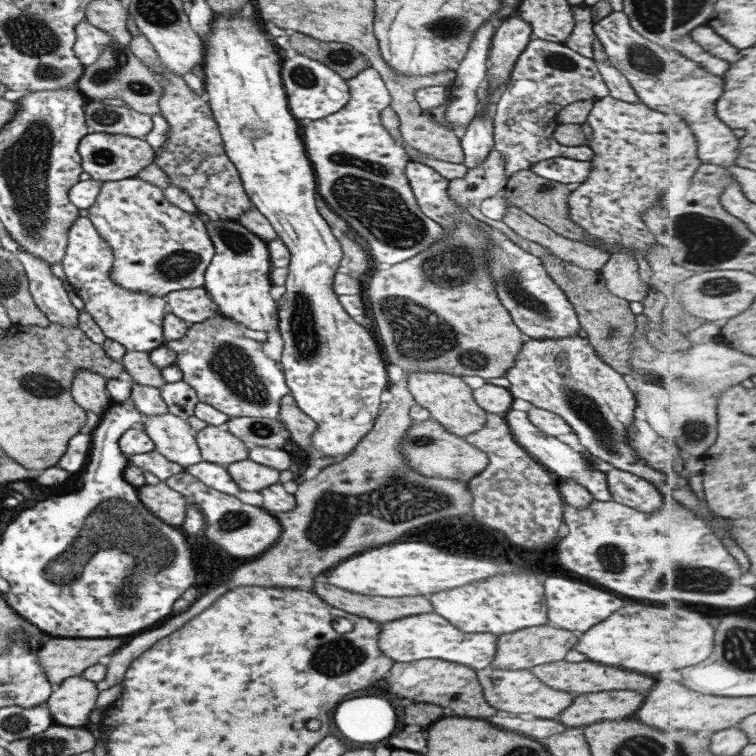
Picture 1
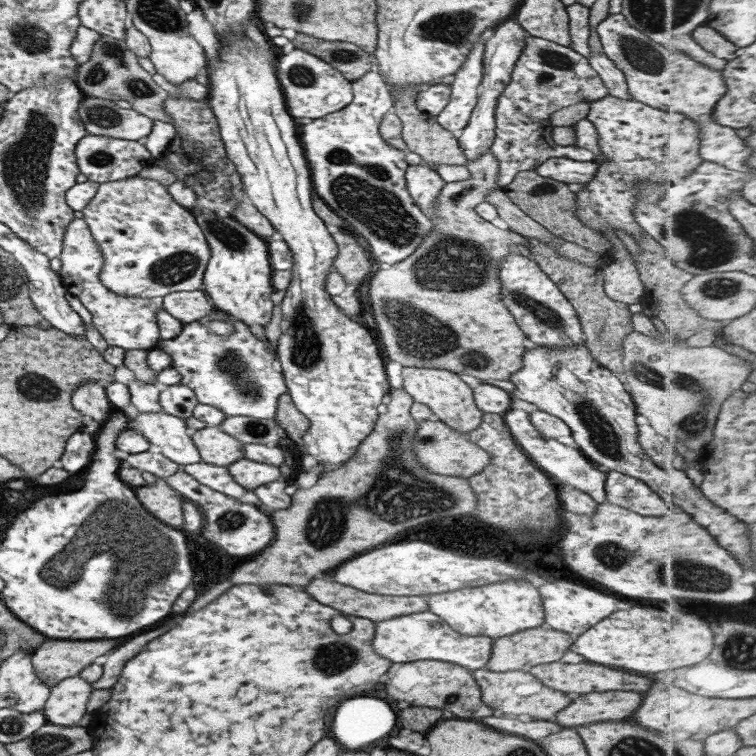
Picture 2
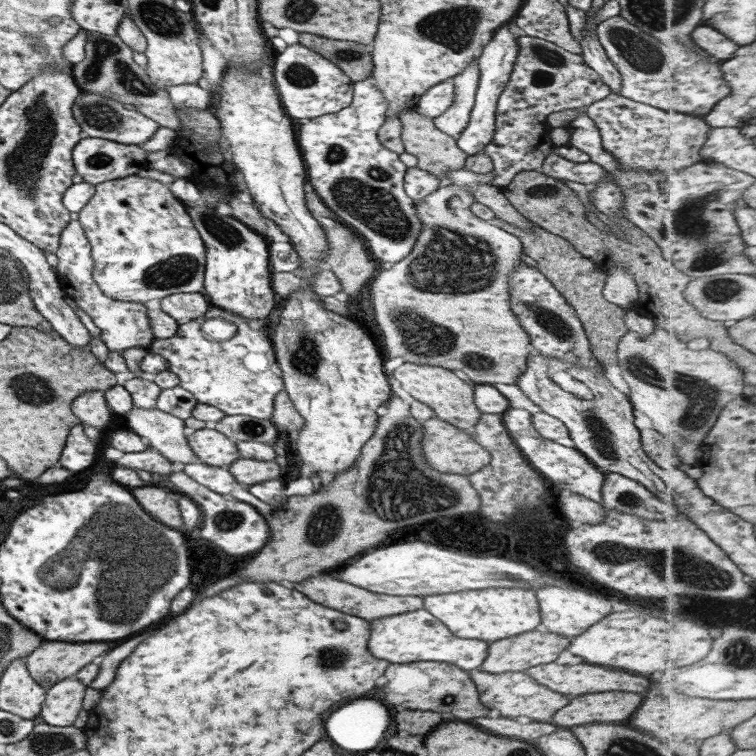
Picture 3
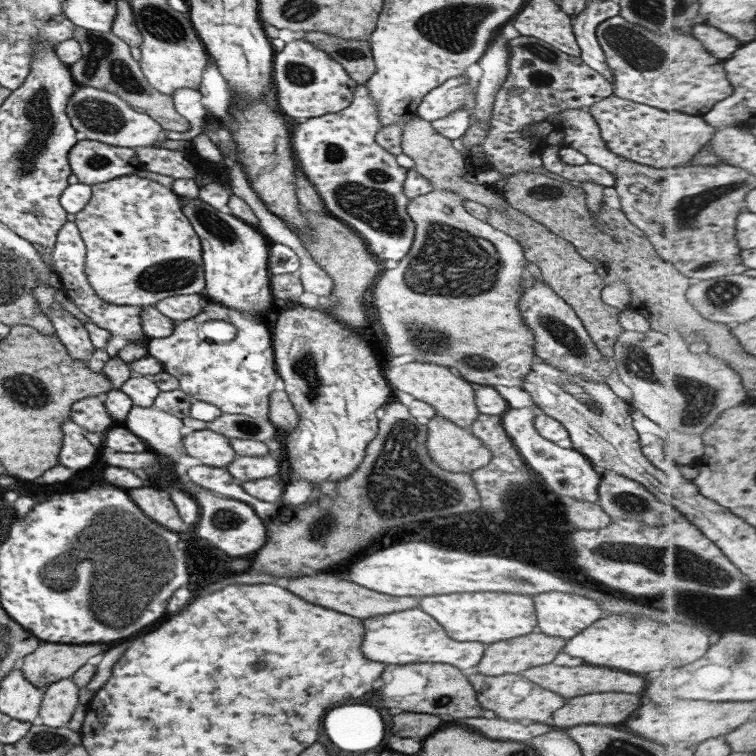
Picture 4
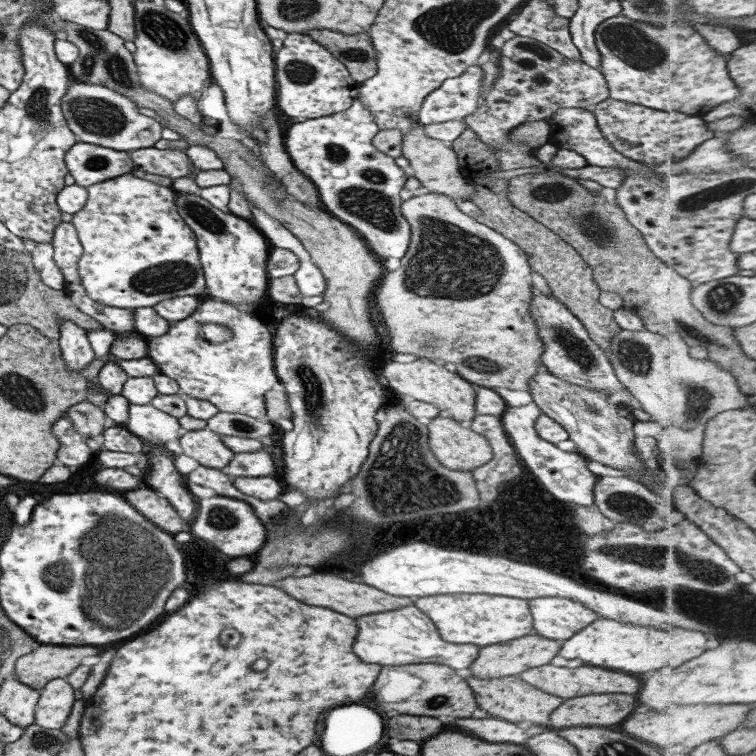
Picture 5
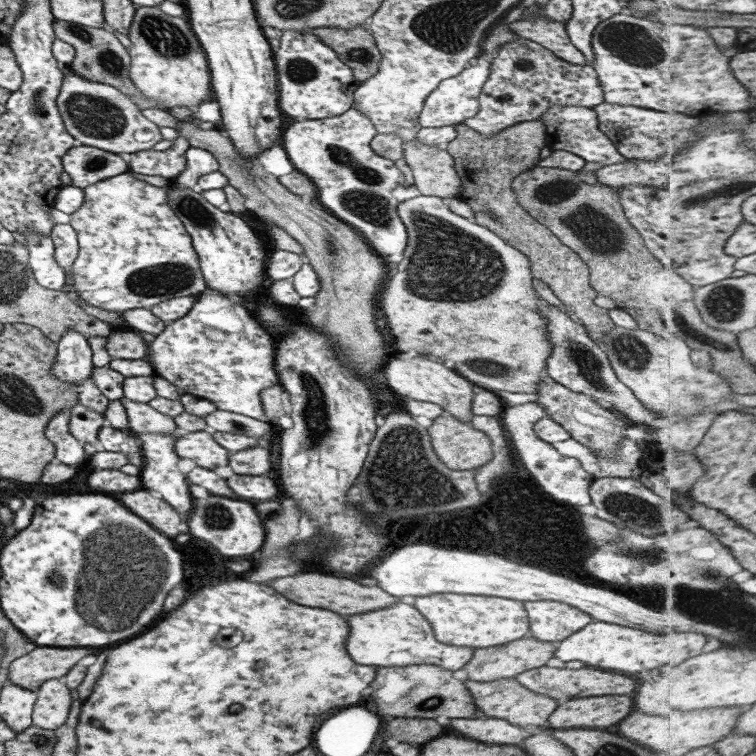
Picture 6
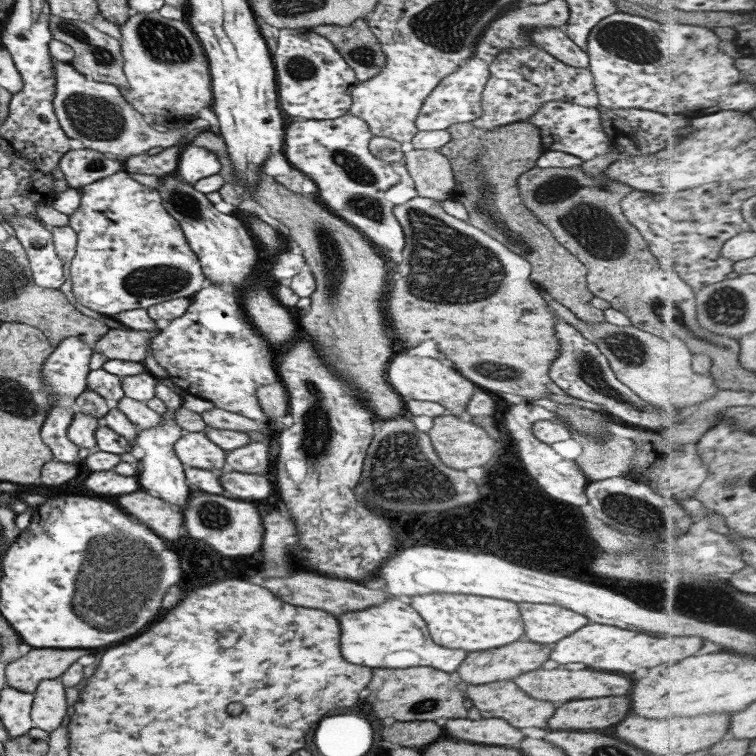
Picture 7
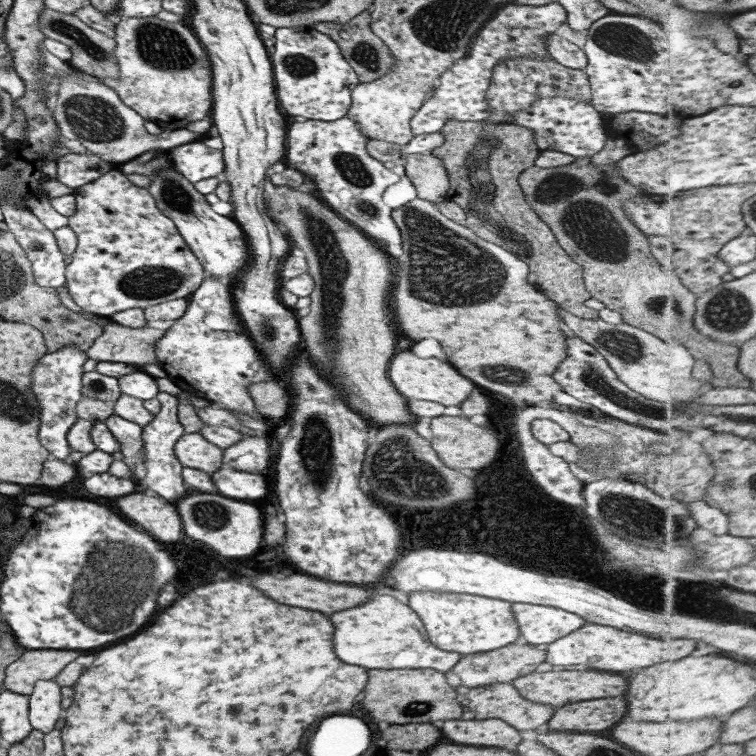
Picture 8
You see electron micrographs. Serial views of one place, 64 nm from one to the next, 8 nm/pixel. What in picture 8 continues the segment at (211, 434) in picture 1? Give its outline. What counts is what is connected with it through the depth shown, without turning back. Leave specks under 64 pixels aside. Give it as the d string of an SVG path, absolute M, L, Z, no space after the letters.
M183 433L173 447L175 458L182 467L194 468L208 475L219 470L222 449L207 442L199 433Z

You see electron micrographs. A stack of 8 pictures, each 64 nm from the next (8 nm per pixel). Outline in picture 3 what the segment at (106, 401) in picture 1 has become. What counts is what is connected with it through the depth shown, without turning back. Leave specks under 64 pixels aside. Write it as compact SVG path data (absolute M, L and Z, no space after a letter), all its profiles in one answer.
M83 392L71 401L70 408L82 425L88 424L98 430L113 420L102 392Z

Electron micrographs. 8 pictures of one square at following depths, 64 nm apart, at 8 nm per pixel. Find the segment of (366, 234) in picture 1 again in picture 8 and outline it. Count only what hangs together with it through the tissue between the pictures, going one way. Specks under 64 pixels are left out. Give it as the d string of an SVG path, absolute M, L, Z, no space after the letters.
M347 116L329 122L309 119L293 121L286 128L283 159L290 168L313 178L322 202L339 217L381 244L399 246L402 240L391 218L392 210L381 199L383 190L398 182L399 177L385 168L381 161L369 156L365 148L367 141L357 121Z

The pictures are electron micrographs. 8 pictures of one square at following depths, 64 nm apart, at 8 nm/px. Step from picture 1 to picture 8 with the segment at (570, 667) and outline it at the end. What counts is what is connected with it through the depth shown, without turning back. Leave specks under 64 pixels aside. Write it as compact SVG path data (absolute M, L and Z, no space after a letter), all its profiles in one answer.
M563 668L553 669L546 672L530 672L525 676L517 677L511 682L517 692L533 702L541 704L551 704L551 706L561 706L567 702L579 702L579 700L593 700L593 698L609 698L609 696L619 696L625 692L625 680L617 674L607 674L607 672L595 672L595 670L565 670Z

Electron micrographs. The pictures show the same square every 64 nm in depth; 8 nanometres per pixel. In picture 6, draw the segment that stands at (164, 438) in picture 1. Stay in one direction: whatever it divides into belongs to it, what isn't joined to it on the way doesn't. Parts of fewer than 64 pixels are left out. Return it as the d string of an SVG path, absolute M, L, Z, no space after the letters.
M123 397L120 399L126 412L131 434L170 434L177 429L172 417L157 412L148 404L127 400Z

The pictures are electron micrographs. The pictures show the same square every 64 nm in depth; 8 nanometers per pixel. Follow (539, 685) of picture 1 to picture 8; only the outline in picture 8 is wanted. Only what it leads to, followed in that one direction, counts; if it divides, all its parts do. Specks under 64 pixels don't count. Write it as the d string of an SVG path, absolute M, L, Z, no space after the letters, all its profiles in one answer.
M493 683L470 688L466 698L469 701L469 710L475 710L475 718L499 718L509 726L515 726L517 730L535 730L547 723L549 716L553 714L551 706L533 704L530 700L525 700L511 683Z

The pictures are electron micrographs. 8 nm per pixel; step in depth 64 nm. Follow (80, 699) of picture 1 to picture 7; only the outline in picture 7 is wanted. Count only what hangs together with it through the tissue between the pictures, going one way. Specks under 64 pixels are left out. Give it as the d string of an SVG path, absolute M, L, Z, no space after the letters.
M59 679L40 680L32 692L30 708L32 728L51 733L67 720L65 692Z

